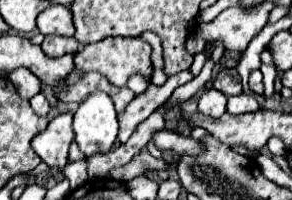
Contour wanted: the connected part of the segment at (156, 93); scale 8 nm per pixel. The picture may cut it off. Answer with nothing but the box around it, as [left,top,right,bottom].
[117,71,193,143]

